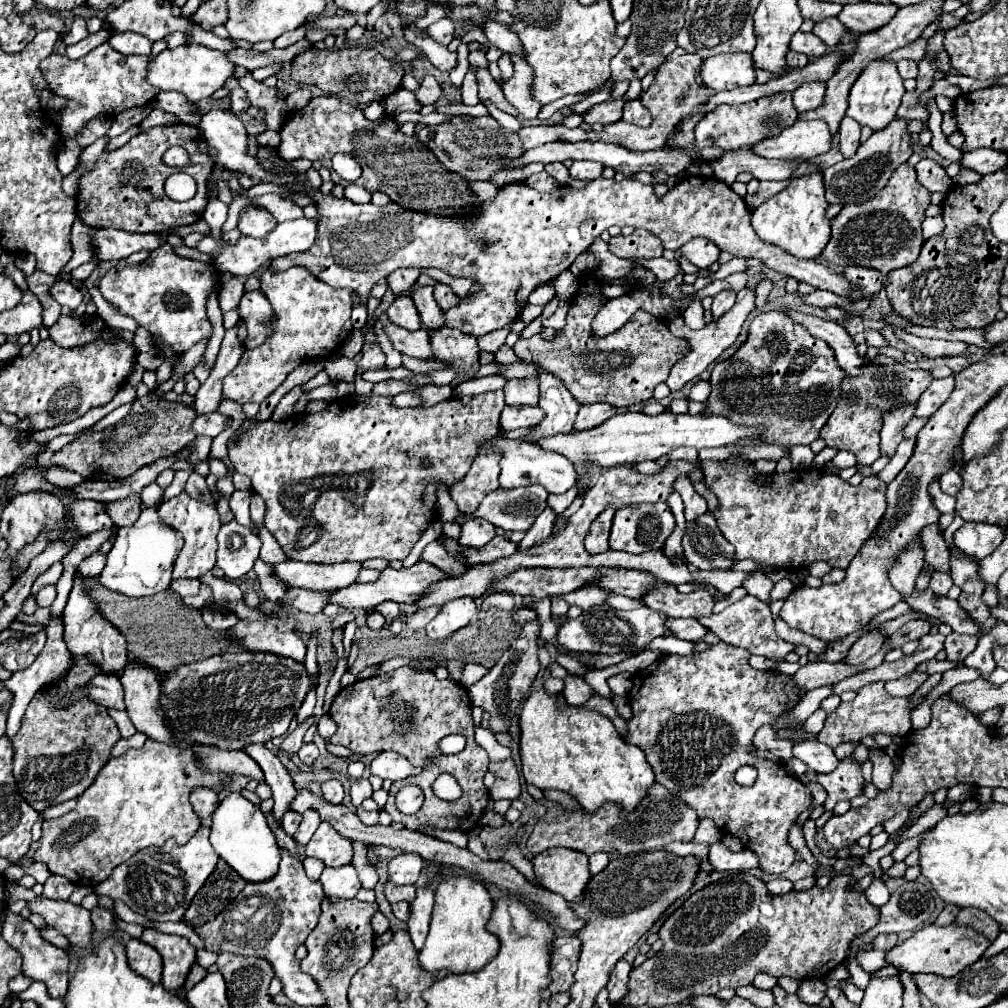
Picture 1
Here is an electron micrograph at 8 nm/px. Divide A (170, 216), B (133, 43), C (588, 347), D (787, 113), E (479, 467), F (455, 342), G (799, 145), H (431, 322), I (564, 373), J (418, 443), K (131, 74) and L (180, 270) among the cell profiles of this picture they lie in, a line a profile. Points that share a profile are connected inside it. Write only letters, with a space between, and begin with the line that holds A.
A
B
C I
D
E
F
G
H
J
K
L

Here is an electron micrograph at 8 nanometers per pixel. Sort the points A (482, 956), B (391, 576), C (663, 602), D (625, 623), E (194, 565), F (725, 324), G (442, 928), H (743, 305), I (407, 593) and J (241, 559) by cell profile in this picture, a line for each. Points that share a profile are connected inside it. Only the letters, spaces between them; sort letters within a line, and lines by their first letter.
A G
B I
C
D
E
F H
J

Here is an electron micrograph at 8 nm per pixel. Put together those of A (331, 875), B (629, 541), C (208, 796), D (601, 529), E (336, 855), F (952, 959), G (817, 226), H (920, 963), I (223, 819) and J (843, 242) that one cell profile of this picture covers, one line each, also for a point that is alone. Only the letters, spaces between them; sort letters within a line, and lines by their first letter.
A
B
C
D
E
F H
G
I
J

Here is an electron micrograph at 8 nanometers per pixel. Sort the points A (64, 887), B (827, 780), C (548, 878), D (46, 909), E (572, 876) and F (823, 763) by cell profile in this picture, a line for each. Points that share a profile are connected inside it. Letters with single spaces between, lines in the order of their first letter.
A
B
C E
D
F

